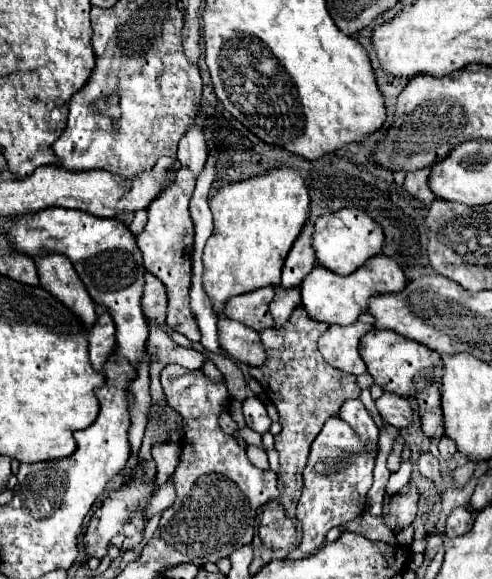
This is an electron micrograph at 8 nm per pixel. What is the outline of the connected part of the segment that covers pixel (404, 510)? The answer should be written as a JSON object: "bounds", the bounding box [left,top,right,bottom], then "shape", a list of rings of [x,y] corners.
{"bounds":[382,484,418,532],"shape":[[[414,484],[404,486],[388,504],[388,512],[382,514],[384,524],[398,532],[412,524],[416,516],[416,502],[418,502],[418,488]]]}

